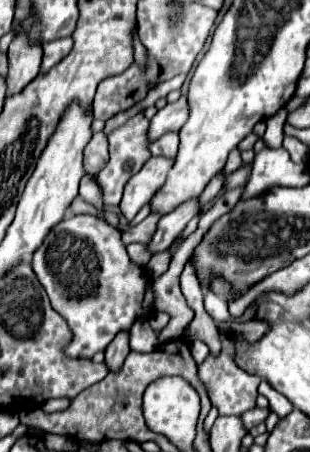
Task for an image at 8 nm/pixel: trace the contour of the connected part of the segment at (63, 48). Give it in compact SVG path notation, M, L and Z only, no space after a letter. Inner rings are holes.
M61 38L61 40L55 40L55 42L47 42L43 46L43 66L41 66L41 72L47 72L51 66L55 66L55 62L65 58L71 52L71 46L73 46L71 38Z

